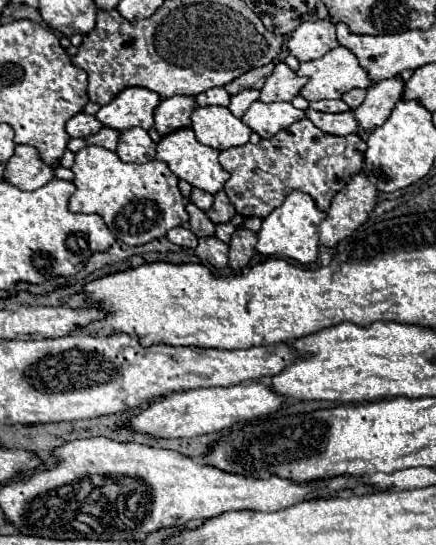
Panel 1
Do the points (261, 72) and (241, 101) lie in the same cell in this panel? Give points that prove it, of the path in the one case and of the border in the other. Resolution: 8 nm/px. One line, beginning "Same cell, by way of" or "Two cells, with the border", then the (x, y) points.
Two cells, with the border (232, 96), (237, 95), (237, 93), (240, 93), (241, 91), (247, 89), (260, 90)

